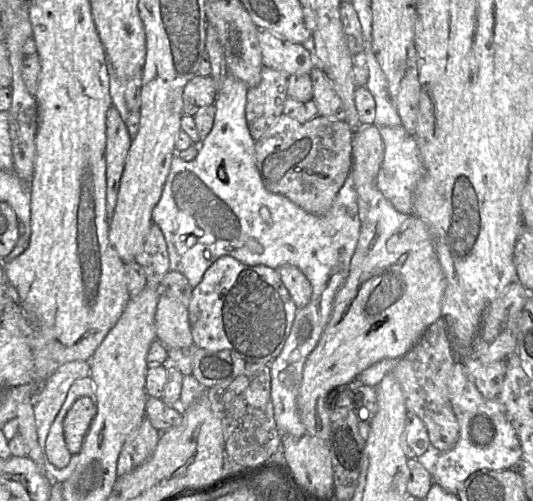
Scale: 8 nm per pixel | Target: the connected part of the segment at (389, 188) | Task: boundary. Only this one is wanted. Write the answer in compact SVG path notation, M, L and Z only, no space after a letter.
M402 125L378 128L383 140L384 158L377 175L377 187L397 211L413 213L414 190L424 174L416 141Z

